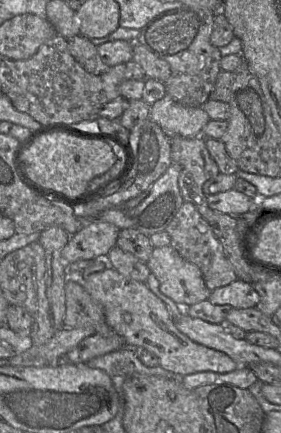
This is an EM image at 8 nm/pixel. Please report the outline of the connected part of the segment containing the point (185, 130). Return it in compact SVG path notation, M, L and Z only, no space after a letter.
M166 94L150 106L149 120L158 124L169 137L186 138L202 136L210 120L202 107L187 107Z

